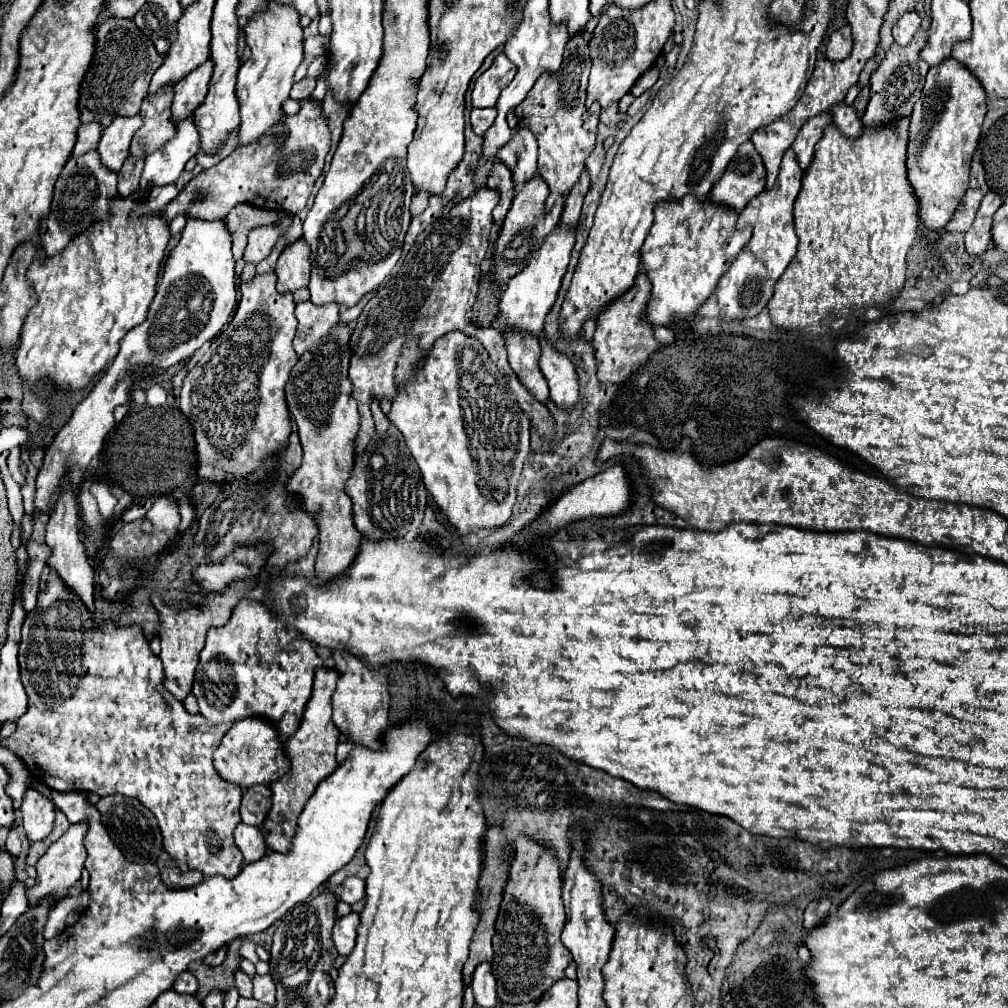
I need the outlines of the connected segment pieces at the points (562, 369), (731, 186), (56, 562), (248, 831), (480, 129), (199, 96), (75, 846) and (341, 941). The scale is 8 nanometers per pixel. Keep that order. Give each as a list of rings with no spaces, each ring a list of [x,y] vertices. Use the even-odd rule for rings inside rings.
[[[538,336],[542,344],[542,358],[540,358],[540,370],[550,386],[550,398],[558,404],[558,408],[570,412],[578,400],[580,400],[580,384],[574,364],[568,360],[568,356],[550,350],[544,344],[544,336]]]
[[[748,140],[728,164],[724,176],[714,184],[710,202],[716,206],[726,206],[734,212],[742,212],[744,206],[764,190],[764,184],[766,170],[762,158]]]
[[[64,486],[52,514],[50,522],[46,526],[46,544],[52,548],[52,556],[48,558],[48,566],[54,568],[60,578],[66,582],[68,588],[72,588],[86,604],[88,610],[94,610],[94,572],[86,556],[86,548],[82,544],[82,534],[80,534],[80,514],[78,514],[78,504],[72,496],[70,486]]]
[[[240,822],[234,830],[234,840],[240,852],[244,854],[246,862],[256,862],[266,854],[266,844],[264,844],[264,834],[258,826],[250,826]]]
[[[472,108],[470,122],[476,136],[484,136],[484,132],[492,126],[494,118],[496,118],[496,108]]]
[[[204,62],[196,72],[188,74],[184,80],[180,80],[174,86],[174,98],[172,98],[172,124],[180,124],[180,120],[186,120],[196,112],[196,106],[204,102],[204,96],[208,94],[208,84],[212,76],[212,62]]]
[[[80,822],[80,824],[72,824],[64,836],[60,840],[56,840],[48,852],[38,860],[36,864],[36,870],[38,870],[38,876],[36,876],[36,886],[34,888],[28,888],[28,900],[30,904],[36,904],[42,896],[48,896],[48,894],[54,894],[58,898],[64,898],[68,888],[80,880],[80,872],[84,868],[84,860],[88,856],[86,848],[84,848],[84,836],[88,832],[88,824]]]
[[[350,912],[342,918],[338,918],[334,932],[332,932],[338,954],[348,956],[352,952],[352,948],[356,944],[356,928],[358,926],[360,926],[360,914],[356,914],[356,912]]]

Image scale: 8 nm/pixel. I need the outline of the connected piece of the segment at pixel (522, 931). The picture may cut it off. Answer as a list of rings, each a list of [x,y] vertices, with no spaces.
[[[532,836],[516,838],[516,856],[510,878],[504,888],[500,906],[492,958],[492,972],[498,984],[498,1000],[502,1004],[520,1004],[540,998],[554,982],[564,978],[564,970],[572,962],[572,954],[564,948],[560,932],[564,926],[562,904],[562,872],[556,860],[556,848],[548,848]]]

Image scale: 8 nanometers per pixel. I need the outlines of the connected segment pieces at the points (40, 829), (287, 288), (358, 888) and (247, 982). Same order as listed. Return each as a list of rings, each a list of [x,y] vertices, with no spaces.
[[[28,788],[22,798],[22,820],[24,820],[24,832],[30,842],[44,840],[54,824],[54,804],[50,798],[40,794],[34,788]]]
[[[298,240],[280,254],[276,264],[276,276],[278,276],[278,292],[296,292],[300,288],[308,286],[310,280],[310,248],[304,240]]]
[[[350,876],[342,882],[340,890],[338,890],[338,898],[342,902],[348,902],[348,904],[354,904],[358,900],[362,900],[366,894],[364,894],[364,880],[358,878],[358,876]]]
[[[242,968],[236,970],[234,978],[236,978],[236,988],[238,988],[240,996],[252,996],[252,980],[250,980],[250,976]]]

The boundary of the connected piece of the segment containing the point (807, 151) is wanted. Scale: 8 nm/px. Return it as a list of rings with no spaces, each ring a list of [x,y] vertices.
[[[828,114],[814,116],[812,120],[808,120],[808,122],[802,126],[798,138],[794,140],[792,150],[794,150],[796,160],[798,160],[798,164],[800,164],[802,170],[806,170],[808,164],[812,162],[814,148],[816,148],[816,144],[820,142],[820,138],[822,138],[822,134],[824,134],[824,128],[826,128],[828,124],[830,124],[830,116],[828,116]]]

